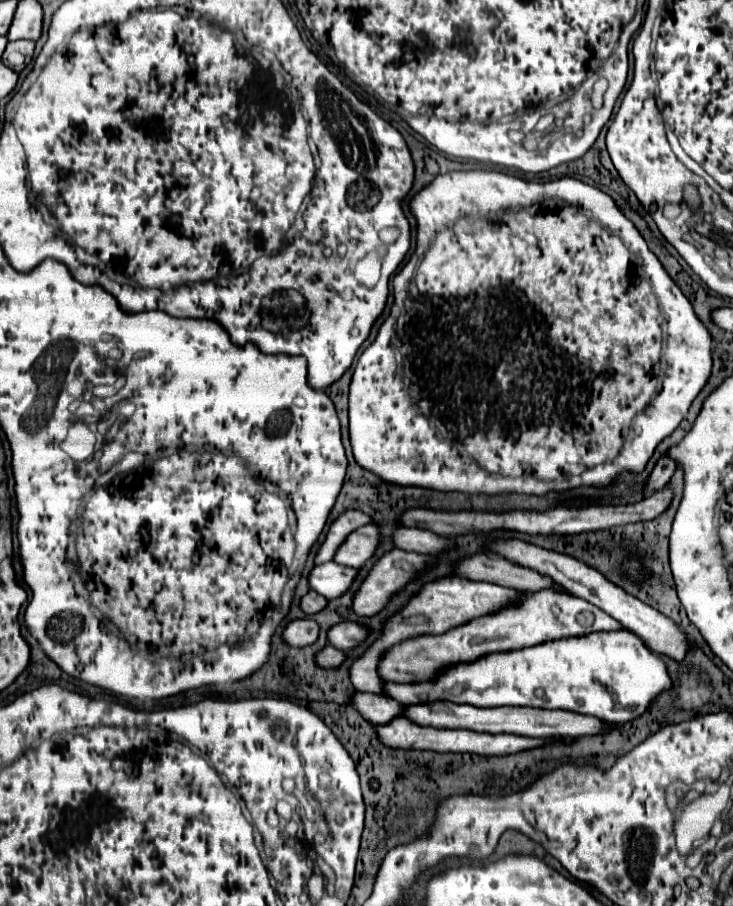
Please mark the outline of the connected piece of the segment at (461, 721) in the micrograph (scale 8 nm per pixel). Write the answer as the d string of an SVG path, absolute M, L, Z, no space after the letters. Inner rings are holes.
M428 702L428 704L414 704L404 708L404 718L432 728L464 728L472 732L488 732L488 734L518 734L530 738L546 738L546 736L564 736L576 738L584 734L598 734L604 730L604 722L592 720L592 716L576 716L574 712L548 712L540 708L514 708L514 706L500 706L500 708L476 708L468 704L454 704L454 702Z

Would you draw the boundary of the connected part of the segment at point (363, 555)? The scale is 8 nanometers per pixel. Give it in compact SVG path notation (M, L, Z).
M364 524L358 530L350 532L348 538L340 544L334 554L334 562L350 568L360 568L372 554L378 544L378 528Z

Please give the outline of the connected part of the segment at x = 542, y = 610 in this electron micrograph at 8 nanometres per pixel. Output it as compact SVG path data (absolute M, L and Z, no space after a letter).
M554 588L542 590L522 590L518 598L504 604L500 610L450 628L444 634L422 634L406 638L400 644L390 646L378 660L378 674L384 680L412 684L416 680L428 680L444 664L456 664L456 660L476 660L488 652L510 652L526 646L536 646L548 640L560 640L568 636L586 636L598 630L620 630L622 624L612 620L600 608L576 598L568 592L558 592Z

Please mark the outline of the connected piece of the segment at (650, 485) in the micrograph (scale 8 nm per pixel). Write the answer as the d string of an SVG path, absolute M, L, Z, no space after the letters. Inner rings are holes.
M666 456L660 458L656 462L654 470L650 472L646 484L644 484L644 492L658 492L658 490L662 490L668 484L670 476L674 474L674 470L676 470L676 464L672 464L672 460L668 460Z

